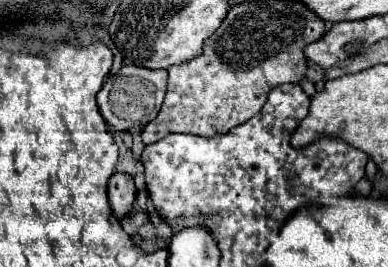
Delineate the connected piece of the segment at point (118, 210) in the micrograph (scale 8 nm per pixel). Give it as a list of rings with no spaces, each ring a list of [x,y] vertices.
[[[114,174],[108,182],[108,202],[118,220],[132,216],[132,204],[136,200],[134,180],[128,174]]]

